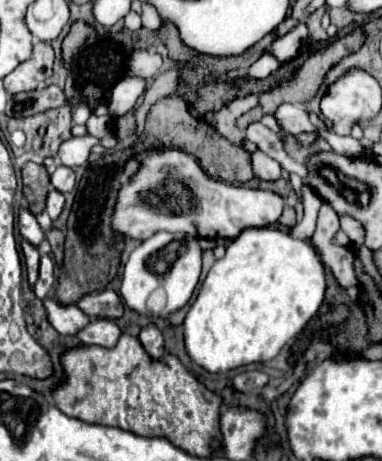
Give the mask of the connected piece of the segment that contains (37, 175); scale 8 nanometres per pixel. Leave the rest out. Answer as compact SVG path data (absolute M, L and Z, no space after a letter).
M25 163L21 169L21 179L23 179L23 193L29 201L31 213L41 213L45 209L45 199L51 189L51 179L45 169L45 165L39 163Z

